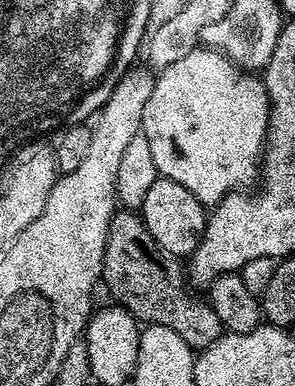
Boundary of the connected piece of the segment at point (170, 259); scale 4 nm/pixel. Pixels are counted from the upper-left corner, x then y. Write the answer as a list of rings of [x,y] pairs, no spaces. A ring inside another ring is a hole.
[[[117,210],[112,215],[104,251],[102,284],[116,299],[113,301],[119,307],[127,308],[141,325],[168,326],[194,350],[210,347],[226,331],[211,304],[187,292],[190,284],[181,261],[161,250],[135,211]]]

